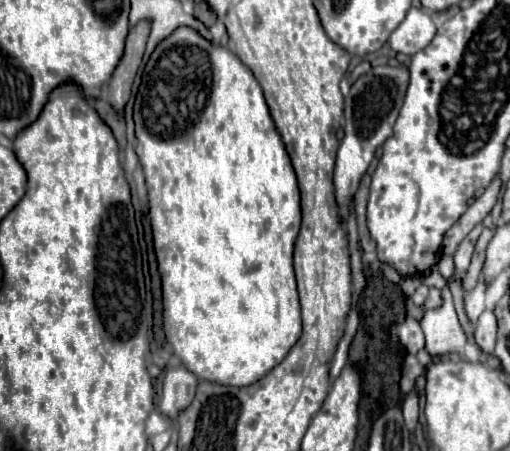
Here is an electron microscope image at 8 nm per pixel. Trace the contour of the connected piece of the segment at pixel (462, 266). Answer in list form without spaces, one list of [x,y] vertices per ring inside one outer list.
[[[478,224],[478,228],[474,228],[474,230],[460,242],[460,246],[458,246],[456,254],[454,254],[454,266],[456,266],[456,272],[454,272],[454,276],[452,276],[450,280],[460,280],[460,276],[468,270],[468,266],[470,266],[470,258],[472,258],[472,252],[474,252],[474,244],[476,244],[480,232],[482,232],[482,224]]]

